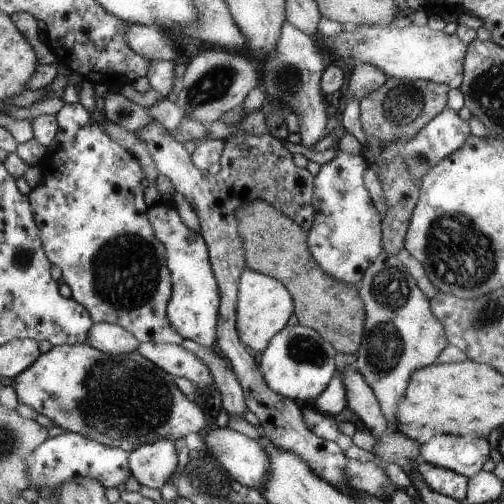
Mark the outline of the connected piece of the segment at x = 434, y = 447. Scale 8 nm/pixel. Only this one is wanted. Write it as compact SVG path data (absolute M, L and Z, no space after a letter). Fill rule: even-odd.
M433 434L420 445L419 461L453 470L467 479L482 471L490 459L488 439Z

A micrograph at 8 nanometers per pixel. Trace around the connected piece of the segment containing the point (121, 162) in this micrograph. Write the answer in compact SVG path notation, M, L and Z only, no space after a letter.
M64 103L62 109L55 114L57 118L56 124L58 130L50 144L46 146L47 154L41 159L40 167L44 170L44 182L33 188L29 197L34 200L34 212L38 212L38 228L42 228L42 240L44 241L44 249L48 254L49 260L53 261L54 266L58 266L62 272L61 278L65 280L65 284L70 286L72 298L83 304L89 310L93 317L94 323L106 322L118 326L122 326L136 336L139 342L152 341L155 343L170 343L173 345L181 345L186 342L181 333L174 329L173 324L169 320L168 304L172 294L172 285L170 271L166 266L166 249L165 245L156 238L148 218L146 218L146 204L144 204L144 194L140 188L140 180L142 180L142 168L140 162L124 150L118 142L114 142L88 114L88 110L78 103Z

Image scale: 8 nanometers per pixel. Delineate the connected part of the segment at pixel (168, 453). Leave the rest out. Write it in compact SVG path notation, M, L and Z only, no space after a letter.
M162 439L130 452L129 465L134 478L150 488L160 489L178 466L177 451L171 440Z

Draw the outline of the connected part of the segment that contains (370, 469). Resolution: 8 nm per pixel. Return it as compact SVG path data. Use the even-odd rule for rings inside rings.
M348 459L346 462L346 489L370 494L382 500L390 498L398 486L388 478L386 470L374 462L360 462L354 459Z

